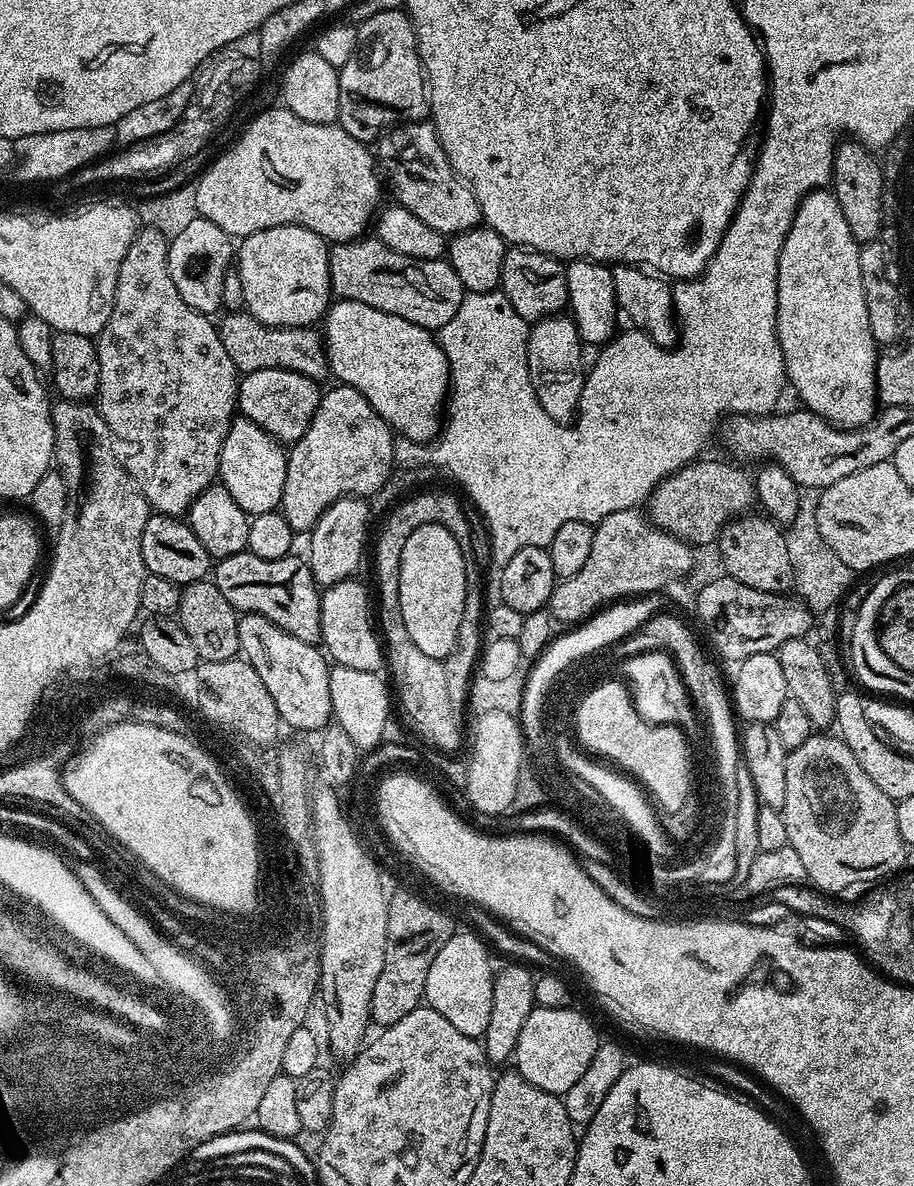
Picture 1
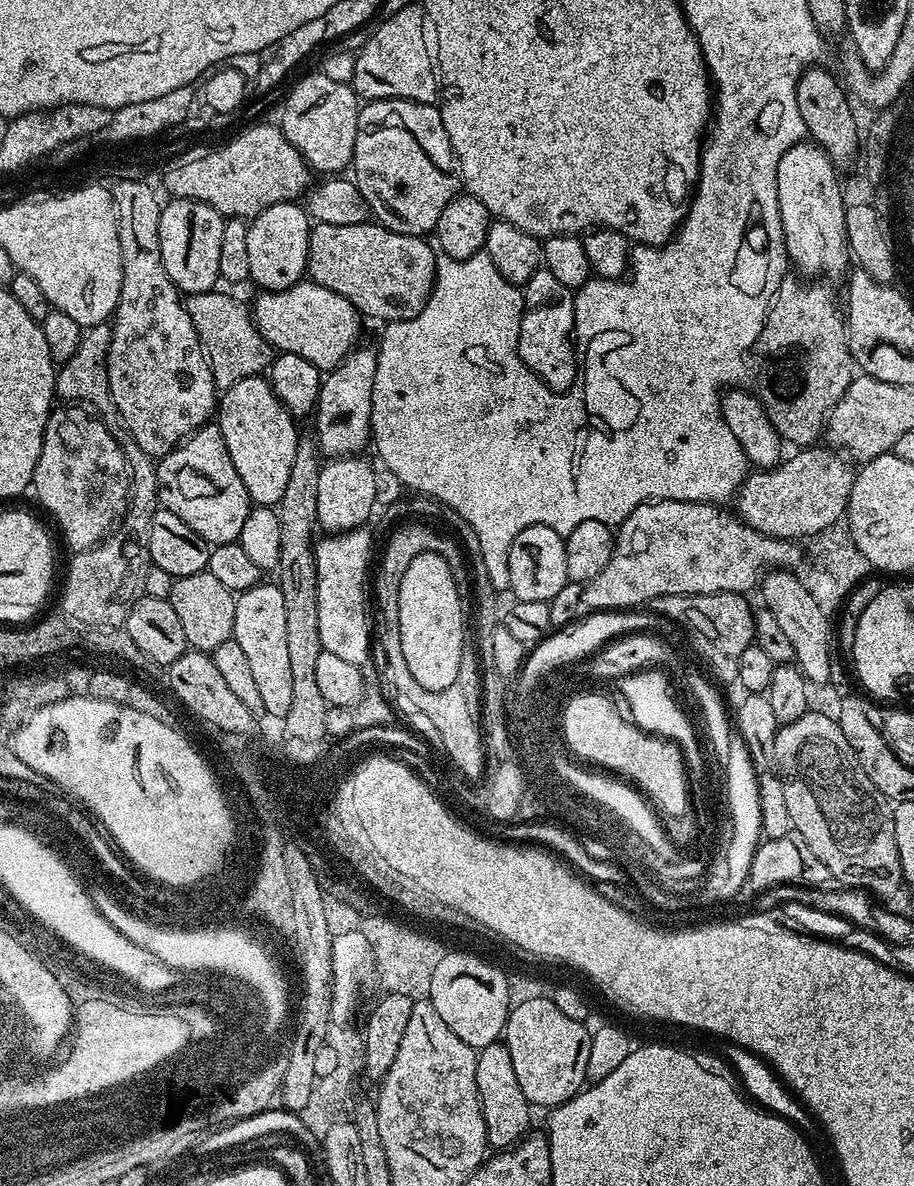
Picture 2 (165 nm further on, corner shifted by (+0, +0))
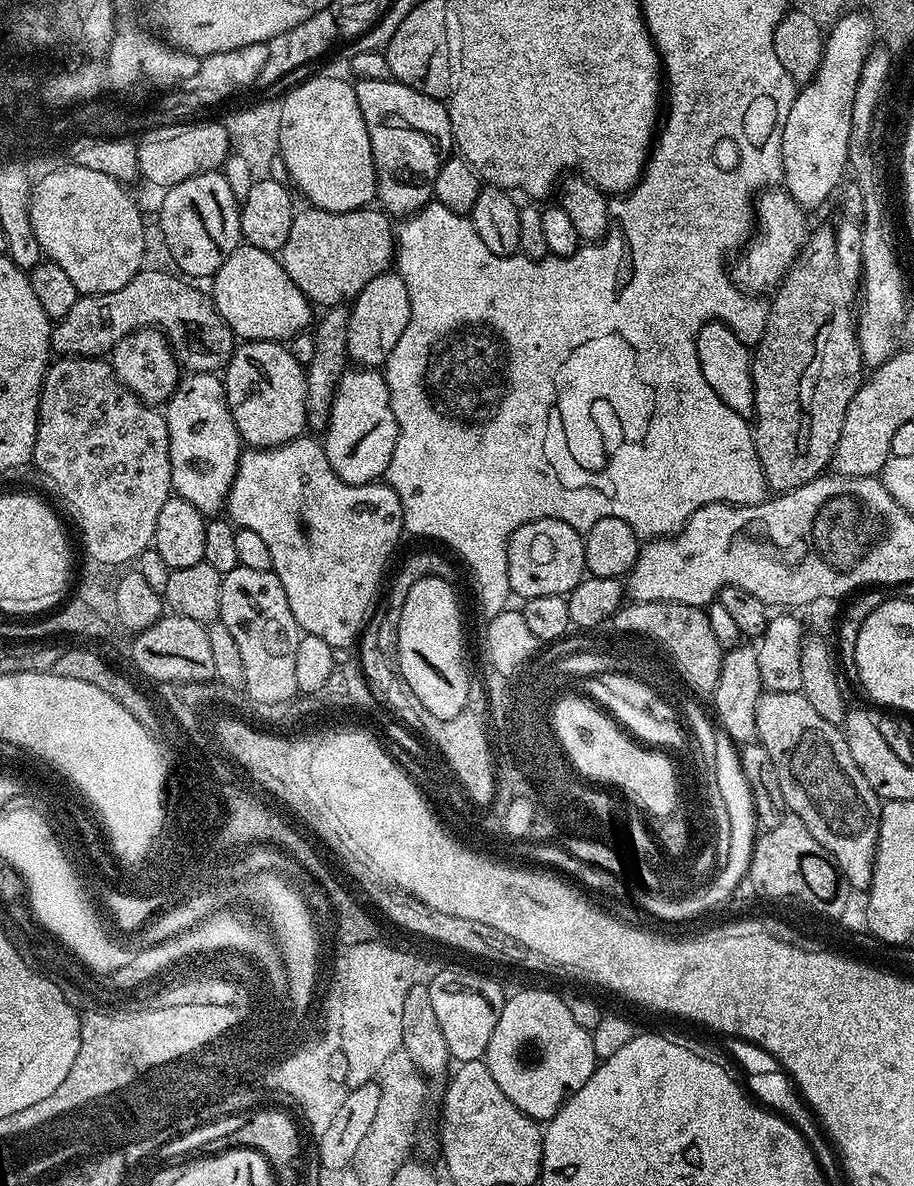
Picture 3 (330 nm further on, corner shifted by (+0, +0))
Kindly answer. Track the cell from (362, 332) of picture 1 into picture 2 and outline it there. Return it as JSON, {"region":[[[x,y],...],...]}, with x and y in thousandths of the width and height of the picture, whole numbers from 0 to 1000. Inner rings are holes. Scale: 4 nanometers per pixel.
{"region":[[[334,234],[313,245],[286,245],[283,249],[280,257],[277,255],[274,260],[276,268],[303,298],[326,298],[358,315],[391,293],[396,267],[387,257],[374,251],[374,248],[365,248],[365,245],[357,245],[357,241],[348,241]]]}

